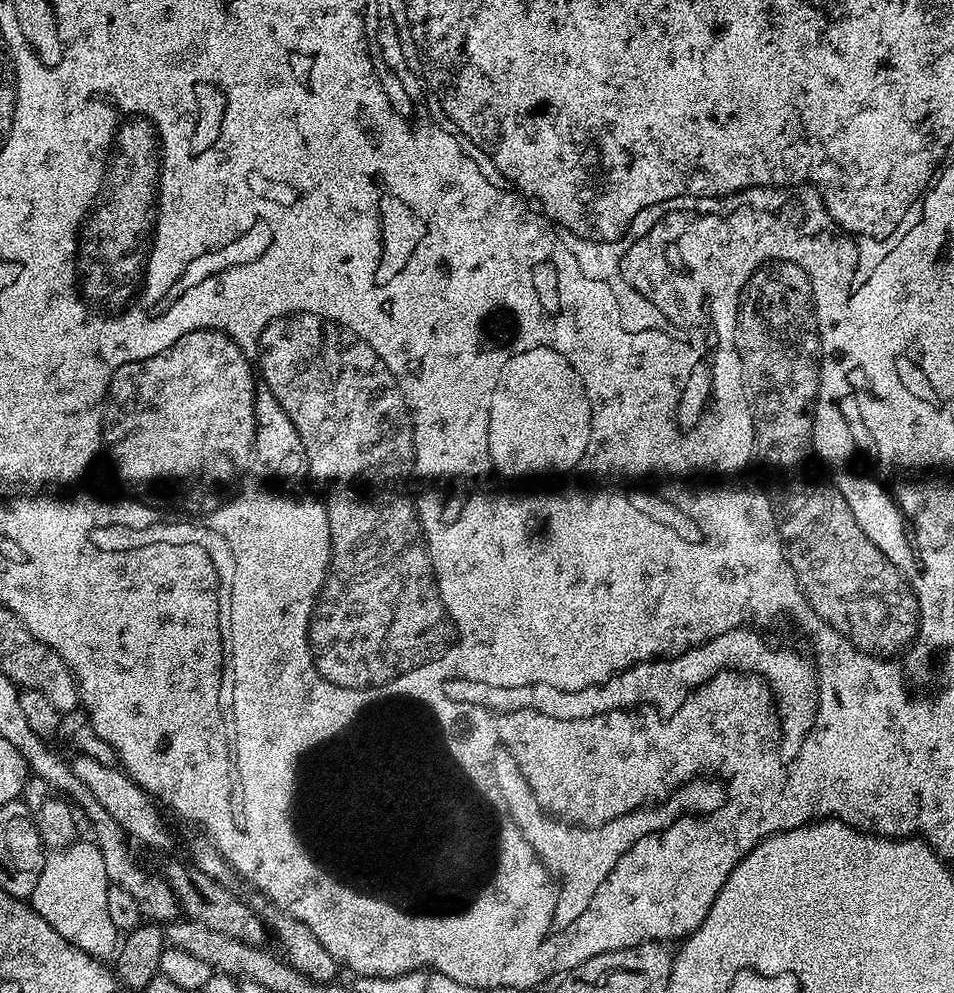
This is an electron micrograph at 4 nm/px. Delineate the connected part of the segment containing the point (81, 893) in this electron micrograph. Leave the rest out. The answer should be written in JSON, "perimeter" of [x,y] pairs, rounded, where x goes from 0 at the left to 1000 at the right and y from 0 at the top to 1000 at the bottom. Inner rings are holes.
{"perimeter":[[[99,848],[84,849],[56,857],[47,865],[40,892],[34,894],[31,914],[66,950],[78,952],[89,964],[113,965],[123,958],[124,940],[111,917],[111,896],[115,889],[111,868],[107,868],[107,860]]]}

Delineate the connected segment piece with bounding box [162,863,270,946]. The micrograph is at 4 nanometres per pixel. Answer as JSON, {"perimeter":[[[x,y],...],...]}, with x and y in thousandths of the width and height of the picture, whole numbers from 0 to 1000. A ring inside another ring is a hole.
{"perimeter":[[[180,870],[176,875],[171,875],[170,881],[176,887],[176,891],[179,892],[184,906],[189,909],[190,919],[196,925],[208,928],[220,937],[229,937],[229,941],[249,945],[249,949],[273,953],[278,950],[277,946],[282,946],[282,936],[269,915],[267,918],[258,907],[251,906],[239,895],[238,889],[220,884],[216,880],[212,880],[212,876],[194,870]]]}

